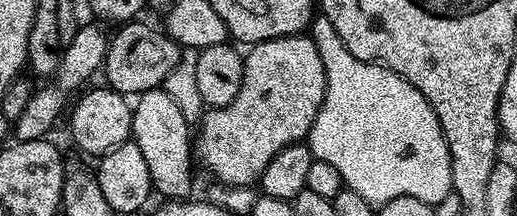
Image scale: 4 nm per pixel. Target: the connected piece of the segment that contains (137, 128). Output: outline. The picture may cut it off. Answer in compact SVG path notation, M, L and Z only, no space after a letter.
M162 87L138 93L131 114L131 140L141 150L145 166L149 166L152 189L167 200L190 197L191 160L193 164L193 132L181 108Z

